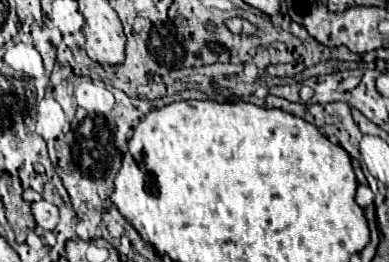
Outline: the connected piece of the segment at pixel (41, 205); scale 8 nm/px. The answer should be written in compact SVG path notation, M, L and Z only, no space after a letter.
M40 200L32 204L32 214L36 218L36 224L42 226L44 230L54 230L54 226L58 224L58 210L54 204Z

